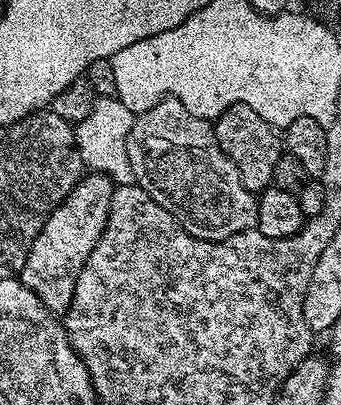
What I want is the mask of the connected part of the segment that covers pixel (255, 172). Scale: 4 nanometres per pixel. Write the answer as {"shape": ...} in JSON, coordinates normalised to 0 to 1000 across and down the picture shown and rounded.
{"shape":[[[698,252],[648,277],[639,291],[628,294],[630,333],[648,375],[695,415],[707,435],[707,454],[730,464],[730,474],[760,481],[801,452],[801,415],[812,407],[821,380],[833,378],[836,360],[824,348],[824,331],[804,311],[792,311],[754,274],[718,257]]]}

